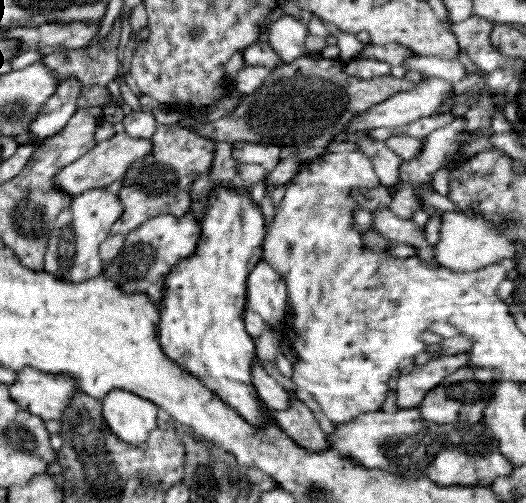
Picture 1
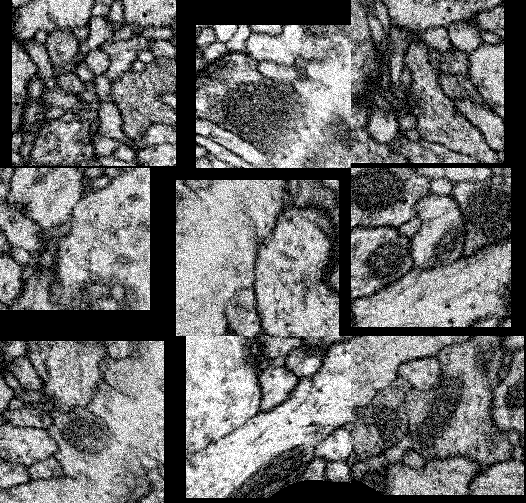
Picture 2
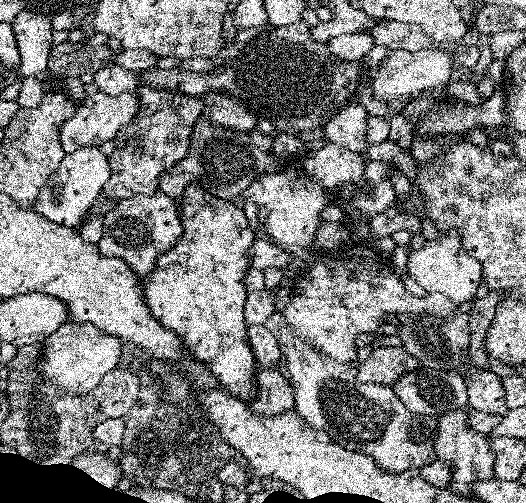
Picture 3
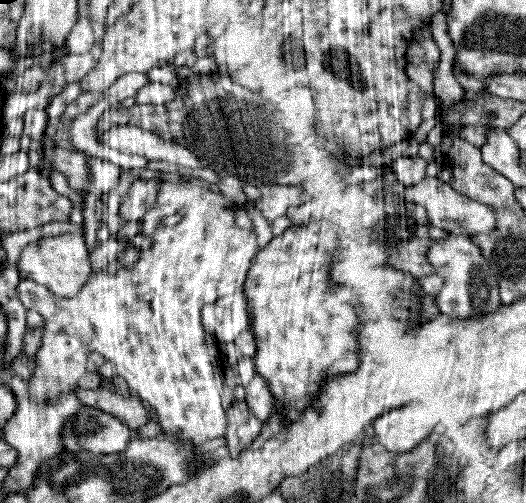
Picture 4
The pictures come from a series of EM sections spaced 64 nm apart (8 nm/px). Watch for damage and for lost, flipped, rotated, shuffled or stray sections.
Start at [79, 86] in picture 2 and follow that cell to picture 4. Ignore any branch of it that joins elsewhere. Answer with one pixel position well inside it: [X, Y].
[35, 123]

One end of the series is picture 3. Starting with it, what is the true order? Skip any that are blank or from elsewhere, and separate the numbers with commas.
3, 1, 4, 2

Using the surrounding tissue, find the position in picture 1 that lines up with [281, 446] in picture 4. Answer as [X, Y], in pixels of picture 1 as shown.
[256, 433]

